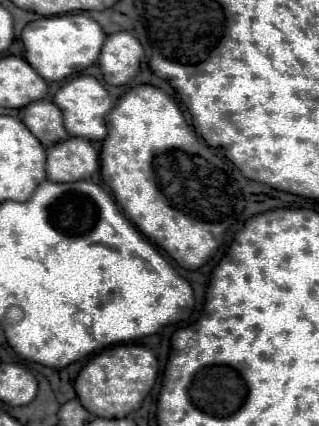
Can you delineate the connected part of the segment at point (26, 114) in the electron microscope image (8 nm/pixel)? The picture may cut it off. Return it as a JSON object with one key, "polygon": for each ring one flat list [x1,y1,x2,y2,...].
{"polygon":[[35,101,21,109,21,121,29,127,29,131,47,147,67,139,67,131,63,127,63,115,53,101]]}

